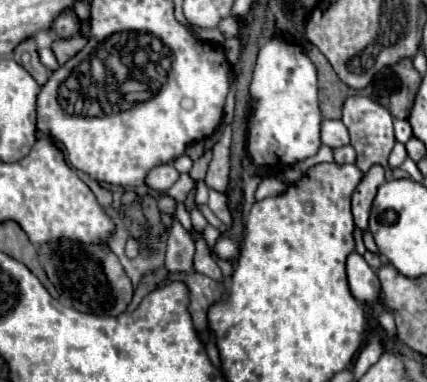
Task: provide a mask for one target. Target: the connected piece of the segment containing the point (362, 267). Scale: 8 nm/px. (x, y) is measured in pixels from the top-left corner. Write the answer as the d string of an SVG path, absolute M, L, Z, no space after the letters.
M352 252L346 258L346 274L348 274L348 284L354 298L358 298L360 302L378 300L380 280L358 252Z

